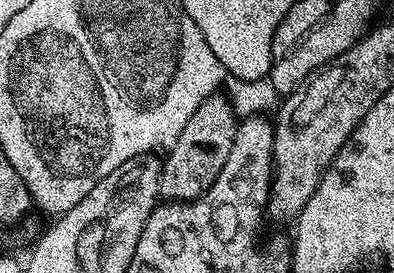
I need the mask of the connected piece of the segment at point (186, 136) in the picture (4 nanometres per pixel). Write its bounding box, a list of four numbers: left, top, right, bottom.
[159,92,237,202]

